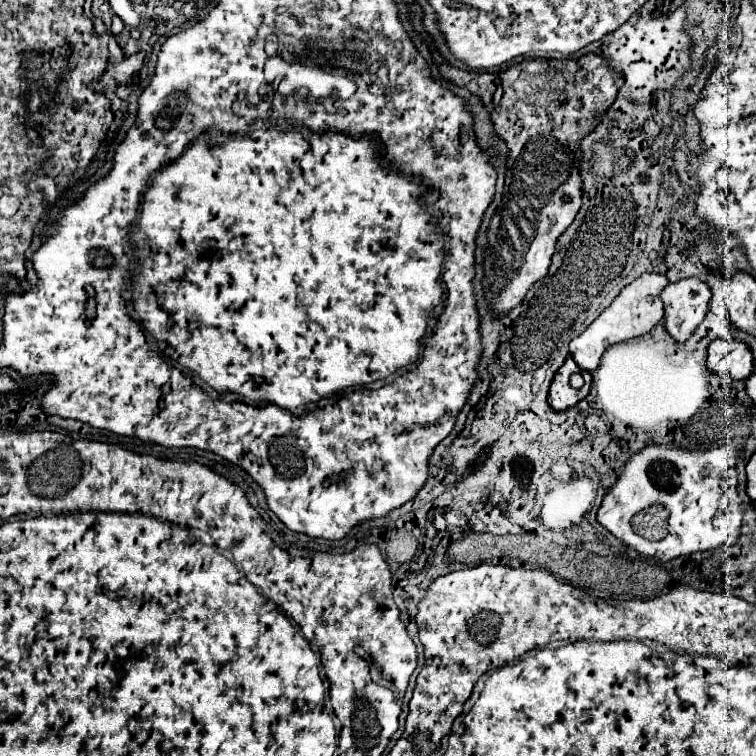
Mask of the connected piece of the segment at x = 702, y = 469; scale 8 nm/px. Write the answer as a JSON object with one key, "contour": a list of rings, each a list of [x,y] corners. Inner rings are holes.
{"contour":[[[666,443],[646,445],[628,459],[618,475],[618,481],[604,495],[602,507],[598,509],[598,523],[640,555],[670,561],[680,555],[718,547],[720,535],[716,531],[714,515],[718,509],[722,513],[734,511],[738,515],[734,519],[736,531],[728,541],[728,545],[734,545],[742,525],[742,499],[738,497],[736,487],[736,451],[732,445],[720,445],[706,451],[686,451]],[[654,525],[660,525],[660,539],[648,535]]]}

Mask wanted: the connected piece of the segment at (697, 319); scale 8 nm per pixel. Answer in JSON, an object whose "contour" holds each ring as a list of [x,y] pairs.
{"contour":[[[686,277],[670,283],[660,299],[664,301],[664,325],[676,341],[686,341],[708,313],[712,293],[698,277]]]}

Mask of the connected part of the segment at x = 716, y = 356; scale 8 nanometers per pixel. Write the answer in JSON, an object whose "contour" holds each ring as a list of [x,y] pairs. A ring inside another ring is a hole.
{"contour":[[[714,339],[708,347],[708,369],[716,375],[732,375],[732,379],[746,379],[754,371],[754,357],[748,345],[734,339]]]}

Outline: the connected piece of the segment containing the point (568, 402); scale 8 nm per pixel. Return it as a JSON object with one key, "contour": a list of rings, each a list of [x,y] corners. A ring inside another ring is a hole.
{"contour":[[[572,355],[566,357],[564,365],[556,371],[554,375],[554,381],[550,385],[550,399],[548,403],[552,405],[552,409],[568,409],[572,405],[576,405],[580,399],[584,399],[590,391],[590,381],[592,381],[592,373],[588,371],[582,371],[582,377],[584,377],[584,385],[580,389],[574,389],[570,385],[570,375],[572,373],[580,373],[580,367],[574,363]]]}

